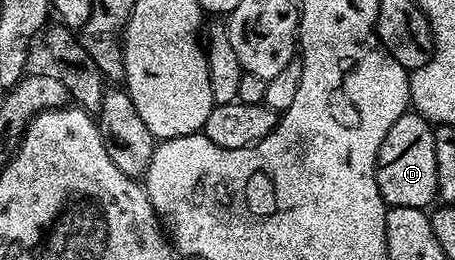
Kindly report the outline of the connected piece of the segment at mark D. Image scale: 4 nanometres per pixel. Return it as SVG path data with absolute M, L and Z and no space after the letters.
M409 109L401 117L397 117L397 121L393 121L389 133L385 133L385 141L381 141L381 149L375 162L375 176L377 189L388 208L427 209L436 202L439 186L437 185L435 127L428 123L426 117L414 109Z

